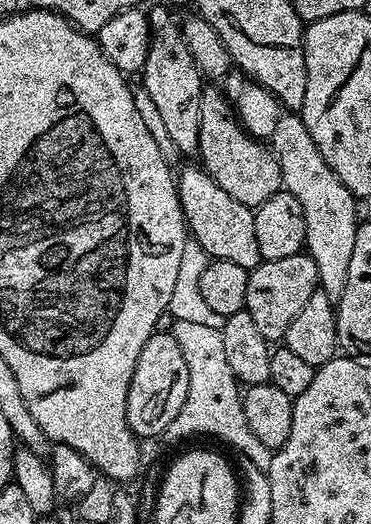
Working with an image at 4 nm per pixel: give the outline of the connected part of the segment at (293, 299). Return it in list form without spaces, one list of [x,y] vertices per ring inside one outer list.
[[[308,252],[287,255],[287,259],[262,261],[260,265],[249,270],[244,310],[250,313],[253,322],[259,327],[260,334],[265,336],[268,342],[277,343],[285,338],[287,327],[295,323],[299,311],[303,311],[307,299],[311,299],[318,287],[315,259],[311,259]]]

